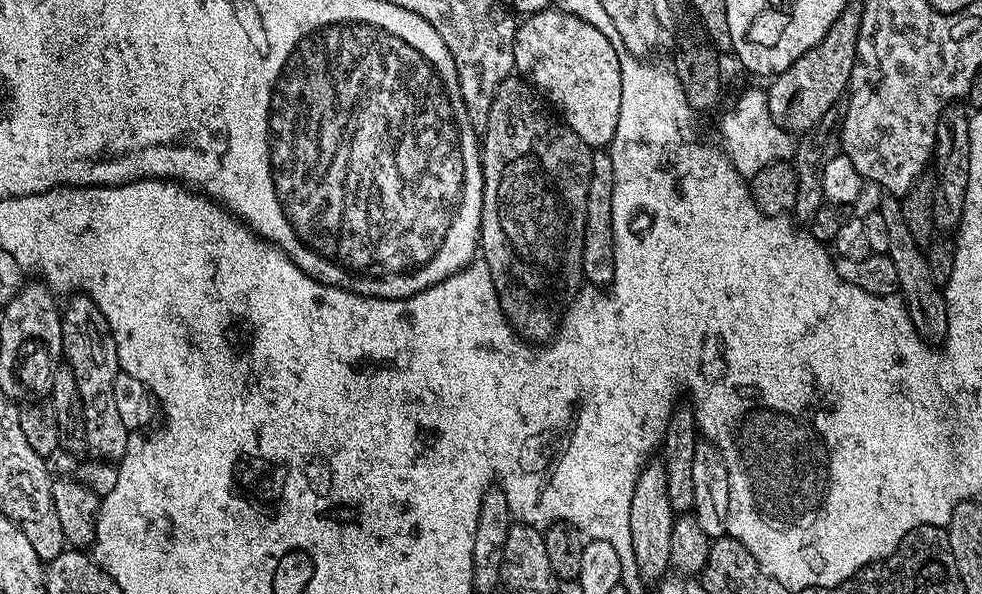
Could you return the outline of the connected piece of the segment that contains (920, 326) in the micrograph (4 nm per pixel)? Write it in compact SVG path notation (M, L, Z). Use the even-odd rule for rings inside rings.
M888 198L882 205L889 230L889 248L887 255L891 257L896 267L896 283L899 295L904 297L908 306L908 316L914 322L916 332L929 342L943 341L948 335L948 306L944 303L944 293L941 285L934 282L932 268L928 265L928 258L922 244L915 240L904 220L902 204L899 199Z

